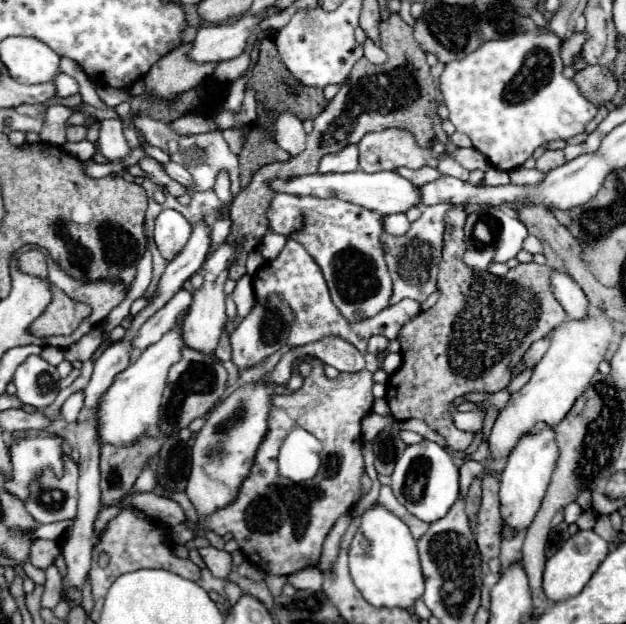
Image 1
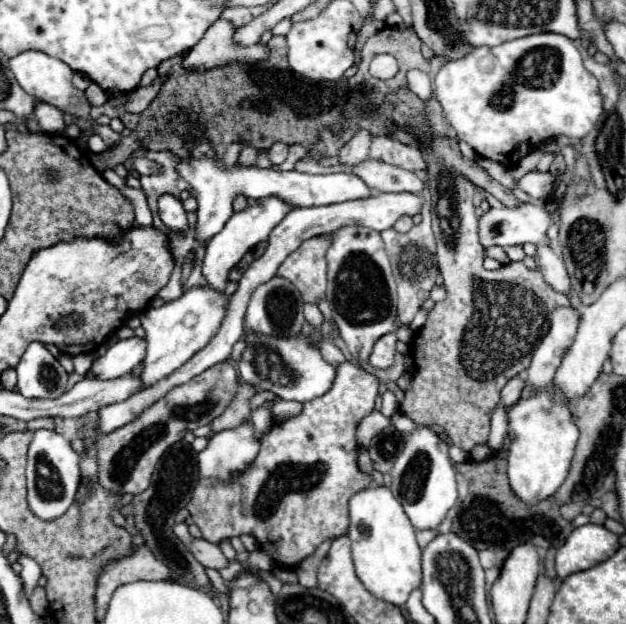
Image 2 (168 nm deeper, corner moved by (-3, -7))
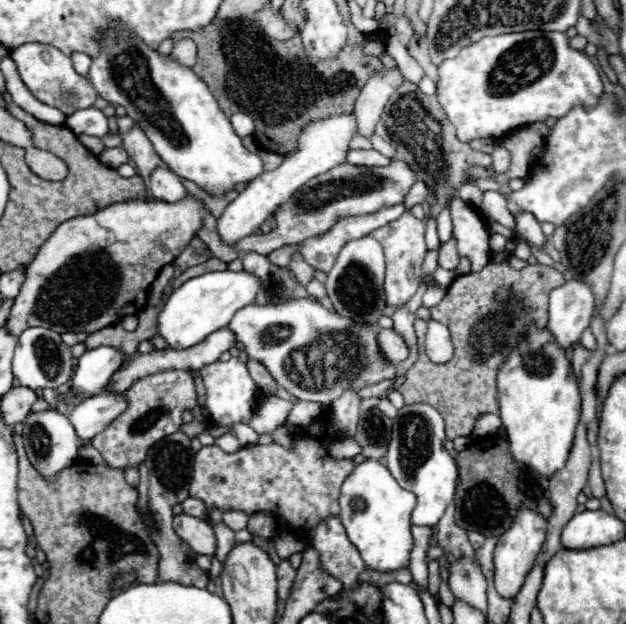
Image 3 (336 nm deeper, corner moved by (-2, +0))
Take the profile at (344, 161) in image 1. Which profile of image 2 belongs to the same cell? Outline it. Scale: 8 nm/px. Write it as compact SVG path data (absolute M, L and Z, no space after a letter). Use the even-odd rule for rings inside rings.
M357 131L355 137L343 145L339 151L339 163L345 165L347 169L363 163L369 157L369 145L371 145L373 135L369 131Z

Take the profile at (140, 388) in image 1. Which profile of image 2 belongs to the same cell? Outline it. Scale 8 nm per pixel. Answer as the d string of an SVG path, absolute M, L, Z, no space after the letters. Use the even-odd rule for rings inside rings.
M195 287L183 293L183 297L165 303L159 309L145 309L139 319L147 333L147 357L141 367L141 389L153 387L157 381L169 377L183 363L187 363L199 349L203 349L209 339L219 329L221 319L225 317L227 297L225 293L215 293L209 287Z

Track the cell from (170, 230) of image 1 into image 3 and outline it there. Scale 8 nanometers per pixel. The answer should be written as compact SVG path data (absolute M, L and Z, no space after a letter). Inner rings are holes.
M154 168L150 176L150 190L154 198L166 200L166 202L178 202L186 196L186 188L182 186L182 178L174 174L170 168Z

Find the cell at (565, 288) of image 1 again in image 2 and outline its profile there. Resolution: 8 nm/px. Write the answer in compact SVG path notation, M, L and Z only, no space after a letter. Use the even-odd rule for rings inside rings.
M541 245L537 249L537 267L553 291L559 291L563 295L567 295L571 291L571 279L567 275L567 267L557 251Z

